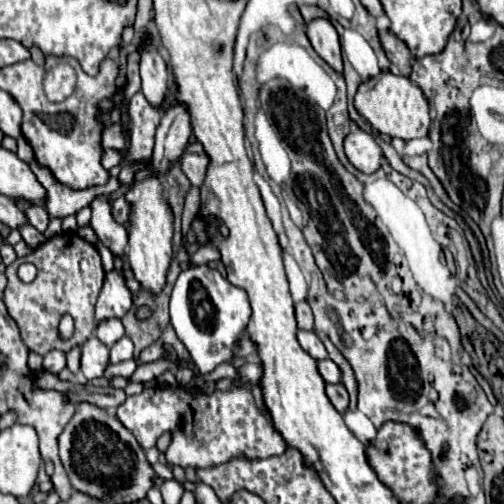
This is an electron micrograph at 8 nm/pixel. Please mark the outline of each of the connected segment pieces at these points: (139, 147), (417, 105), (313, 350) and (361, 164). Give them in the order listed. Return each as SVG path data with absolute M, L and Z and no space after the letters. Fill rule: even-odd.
M136 92L128 104L130 120L132 120L132 136L128 146L128 160L136 162L152 156L154 134L160 124L160 112L144 98L142 92Z
M382 72L376 78L370 78L368 82L360 84L356 92L356 110L380 132L390 138L426 138L430 128L430 108L428 100L422 94L422 90L408 80L406 76L396 76L392 72Z
M298 330L298 342L300 346L310 354L314 356L316 360L320 358L326 358L326 350L324 350L324 344L320 342L320 338L316 336L316 332L308 332L308 330Z
M350 122L350 134L346 134L344 138L344 152L346 158L352 162L352 166L358 168L360 172L372 174L380 166L382 158L380 146L374 142L370 134L360 130L354 122Z

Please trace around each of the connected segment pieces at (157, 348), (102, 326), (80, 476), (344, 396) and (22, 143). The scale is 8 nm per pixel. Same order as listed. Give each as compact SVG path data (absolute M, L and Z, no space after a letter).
M154 342L152 346L144 348L144 352L140 354L140 362L152 362L152 360L158 360L158 358L166 358L166 348L160 342Z
M108 318L96 326L94 334L98 340L102 340L102 344L112 346L116 340L120 340L124 336L124 326L118 318Z
M82 402L72 422L68 422L60 434L58 444L62 464L74 490L84 490L94 498L104 498L104 502L134 502L146 498L148 488L152 488L154 470L146 462L144 450L140 450L136 438L120 426L118 418L110 416L102 408Z
M326 384L326 396L332 402L332 406L344 414L348 410L348 392L344 388L344 384Z
M24 136L18 138L18 156L20 156L26 164L32 164L32 160L34 160L34 152L32 152L32 148L28 146L28 142L26 142Z

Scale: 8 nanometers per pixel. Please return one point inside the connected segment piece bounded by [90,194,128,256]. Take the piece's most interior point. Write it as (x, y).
(110, 233)

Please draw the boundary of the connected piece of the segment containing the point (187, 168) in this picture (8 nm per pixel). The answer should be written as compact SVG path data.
M184 152L180 156L180 168L188 176L192 186L202 184L204 174L206 174L206 164L208 164L208 158L204 158L204 154L188 154L188 152Z

